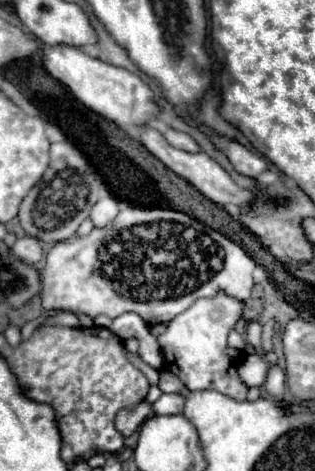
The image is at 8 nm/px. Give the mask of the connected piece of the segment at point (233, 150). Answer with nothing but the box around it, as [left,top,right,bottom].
[211,133,267,177]

